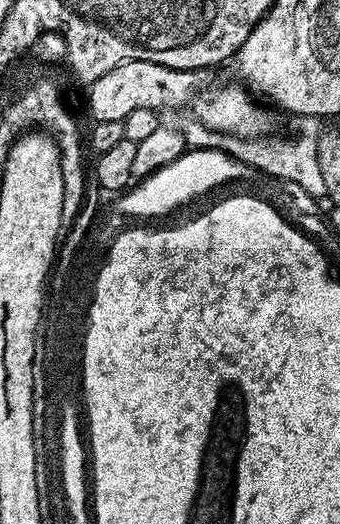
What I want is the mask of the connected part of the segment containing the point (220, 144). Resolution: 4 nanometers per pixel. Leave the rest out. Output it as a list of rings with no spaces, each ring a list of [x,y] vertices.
[[[202,124],[194,125],[185,130],[186,141],[192,147],[226,151],[237,161],[246,163],[256,171],[264,170],[265,173],[272,174],[275,178],[283,178],[284,183],[299,178],[299,186],[305,193],[309,193],[310,190],[319,190],[321,168],[311,170],[311,166],[315,166],[317,163],[316,135],[314,133],[299,134],[292,142],[270,142],[270,137],[267,136],[260,137],[258,140],[248,140],[236,137],[234,134],[219,133]]]

